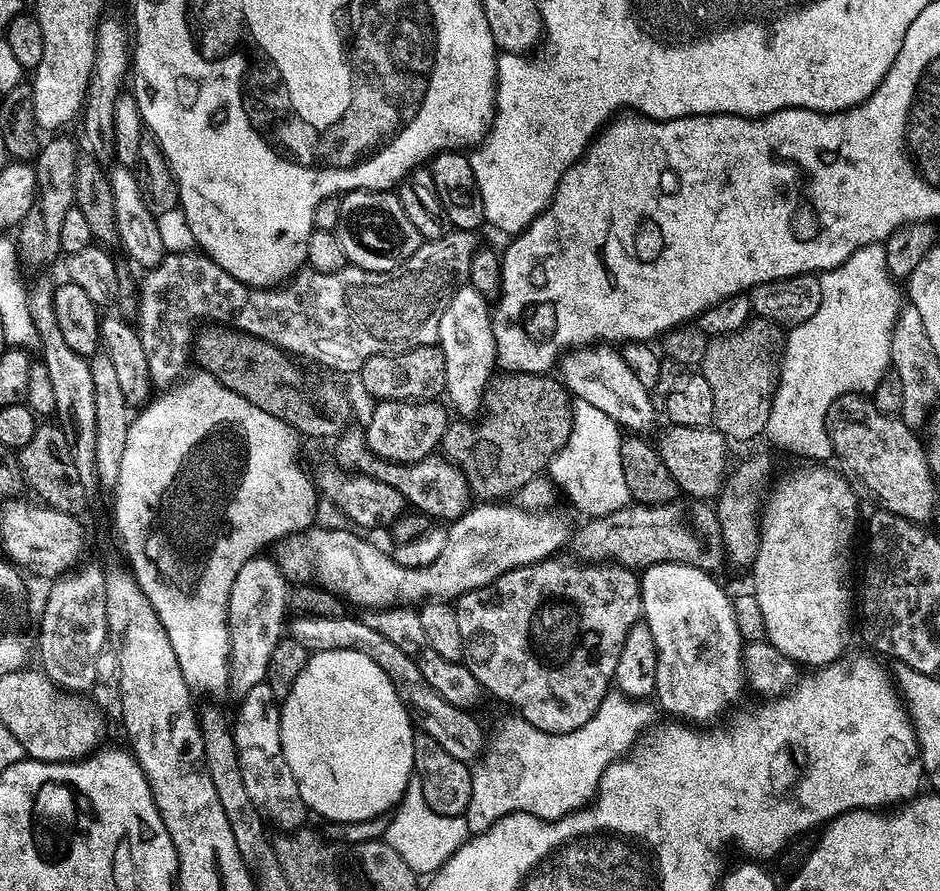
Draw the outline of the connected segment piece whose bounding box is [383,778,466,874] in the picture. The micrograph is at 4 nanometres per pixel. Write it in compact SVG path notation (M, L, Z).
M413 778L409 780L404 796L391 813L383 839L399 854L402 862L410 866L412 872L434 874L464 843L466 839L464 822L466 822L464 816L434 814L434 810L430 810L430 806L426 806L422 798L420 781Z

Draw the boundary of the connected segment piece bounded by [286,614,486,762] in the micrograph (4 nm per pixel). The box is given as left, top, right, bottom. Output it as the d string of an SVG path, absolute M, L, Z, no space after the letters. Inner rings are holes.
M296 614L287 621L286 632L296 642L308 649L309 653L329 652L330 650L354 650L366 654L370 662L378 662L382 666L384 673L390 678L394 690L400 696L401 702L407 704L409 713L414 717L419 731L430 734L454 758L465 762L472 762L481 755L486 743L486 732L480 729L480 724L475 720L471 711L450 706L426 678L422 678L422 670L410 658L410 654L404 653L401 648L394 646L390 638L382 638L378 630L374 630L368 625L367 619L355 620L352 614L347 614L338 618L326 618Z

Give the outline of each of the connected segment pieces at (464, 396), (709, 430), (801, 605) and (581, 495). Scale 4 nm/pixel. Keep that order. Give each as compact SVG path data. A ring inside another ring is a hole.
M465 286L456 291L450 306L446 306L440 319L438 347L446 358L447 403L464 415L461 417L472 418L468 416L481 411L484 393L494 376L492 371L497 371L498 368L490 304L485 296L478 294L478 290Z
M672 424L660 436L658 451L662 462L670 470L677 489L684 492L692 500L711 501L719 496L726 480L724 462L728 458L729 441L714 426L695 428L694 426L678 426Z
M832 466L804 467L808 468L796 468L789 476L782 477L773 486L768 501L765 504L763 501L762 511L758 516L760 545L758 546L758 554L755 560L752 561L750 575L752 575L752 584L756 587L753 588L754 595L758 598L758 606L762 609L762 618L766 621L766 639L768 643L775 646L782 655L790 658L797 665L823 666L832 664L845 655L846 649L844 647L847 646L848 635L852 632L852 608L854 612L854 602L852 606L852 543L856 540L856 519L859 518L860 512L856 509L857 489L850 483L847 475L841 474L839 471L836 473L834 469L828 468Z
M576 400L572 409L572 429L570 438L558 454L547 466L547 475L552 475L552 480L568 495L568 500L580 512L585 512L585 517L605 516L614 510L622 510L629 507L630 497L626 478L622 474L622 454L620 453L620 441L622 439L622 429L619 424L615 424L602 410L595 406L590 406L590 402Z

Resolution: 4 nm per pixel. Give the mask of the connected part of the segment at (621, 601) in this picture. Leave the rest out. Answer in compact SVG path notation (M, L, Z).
M549 558L538 564L527 564L521 568L510 570L502 574L494 582L490 582L481 588L470 590L462 594L454 601L454 607L458 614L458 627L462 633L462 646L464 647L464 658L462 663L478 678L478 682L484 687L489 697L497 696L504 704L517 708L519 719L530 722L543 732L573 732L578 730L598 710L602 698L613 687L616 678L616 667L618 666L618 654L622 654L622 646L626 642L626 634L630 634L632 625L641 619L642 609L640 607L640 576L631 568L624 568L620 564L590 564L571 562L562 564L558 558Z

